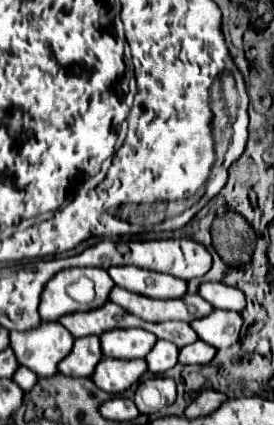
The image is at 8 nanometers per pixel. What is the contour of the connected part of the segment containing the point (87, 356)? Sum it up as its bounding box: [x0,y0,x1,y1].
[60,337,102,377]

